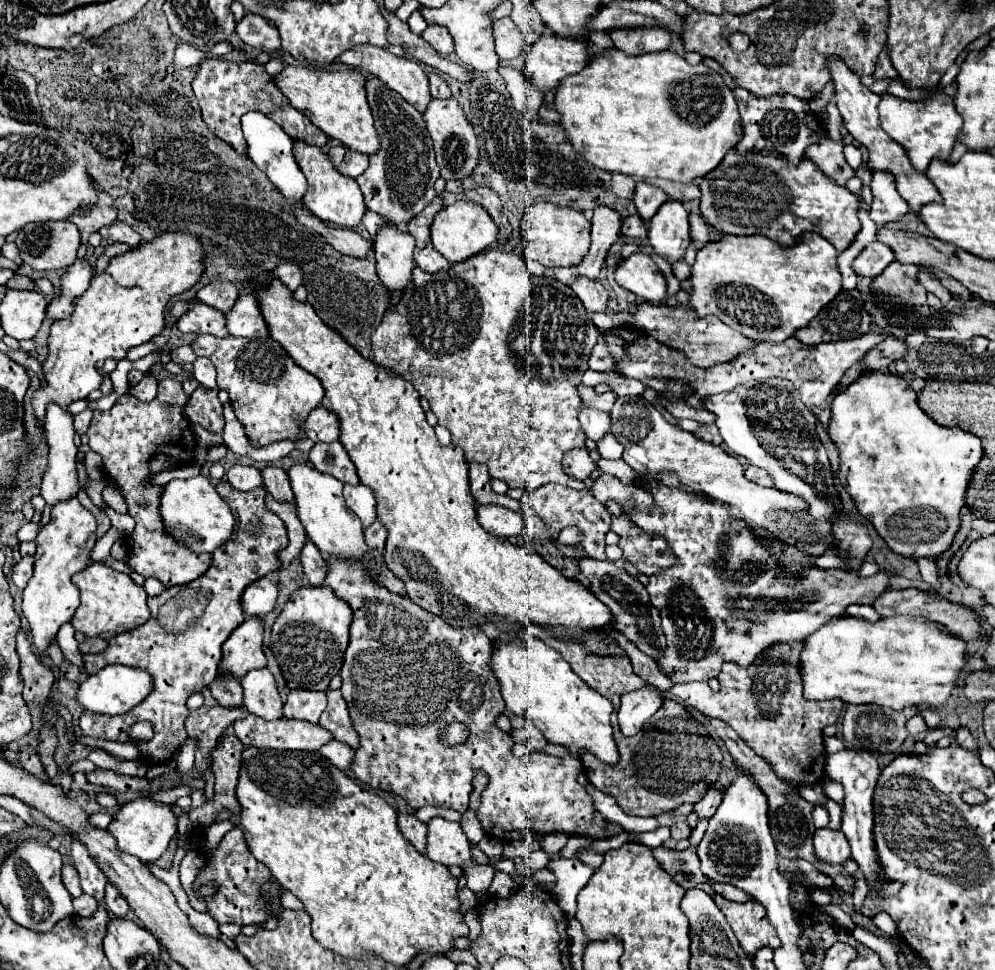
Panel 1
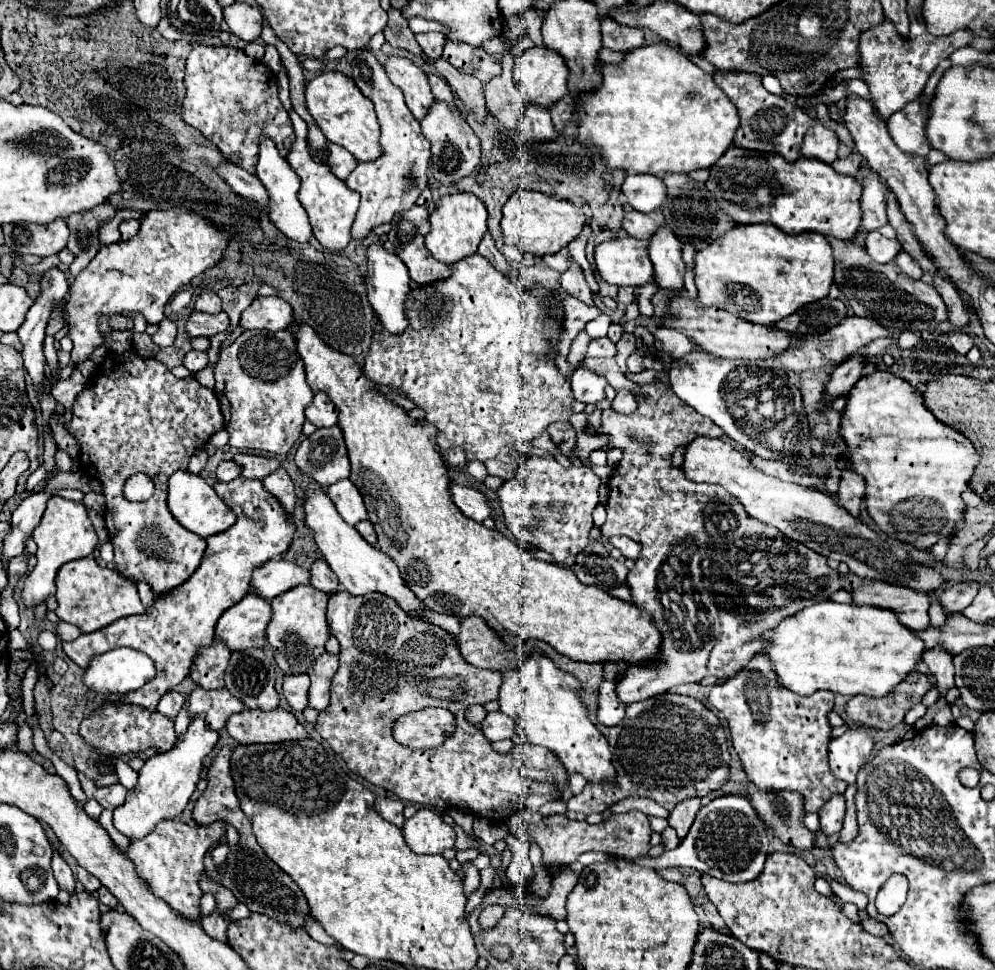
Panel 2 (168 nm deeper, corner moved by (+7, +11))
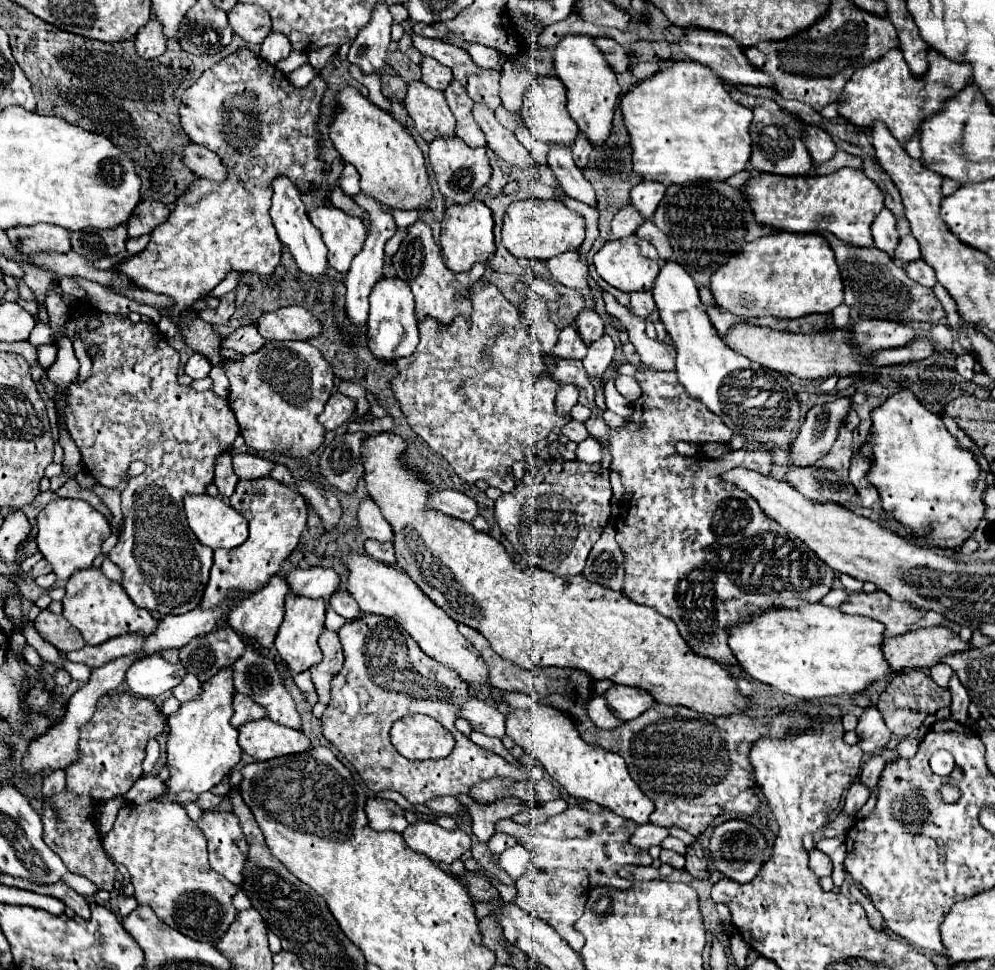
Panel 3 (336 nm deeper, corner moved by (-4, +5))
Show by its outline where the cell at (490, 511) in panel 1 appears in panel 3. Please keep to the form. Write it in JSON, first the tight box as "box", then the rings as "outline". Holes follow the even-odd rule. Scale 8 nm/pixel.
{"box":[425,491,477,521],"outline":[[[435,491],[429,495],[425,507],[461,521],[473,521],[473,517],[477,517],[477,503],[459,491]]]}

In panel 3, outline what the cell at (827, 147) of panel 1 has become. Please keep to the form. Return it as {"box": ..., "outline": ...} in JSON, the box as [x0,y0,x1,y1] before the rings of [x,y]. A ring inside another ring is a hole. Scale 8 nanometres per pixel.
{"box":[803,125,837,165],"outline":[[[805,125],[803,127],[803,141],[807,145],[807,151],[811,155],[811,159],[819,165],[823,161],[829,161],[837,147],[833,145],[831,137],[821,129],[821,127],[813,127],[813,125]]]}

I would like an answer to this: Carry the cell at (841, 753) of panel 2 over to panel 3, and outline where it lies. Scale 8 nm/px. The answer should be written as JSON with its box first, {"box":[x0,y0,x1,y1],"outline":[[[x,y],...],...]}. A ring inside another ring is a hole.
{"box":[857,709,891,753],"outline":[[[865,709],[863,711],[863,715],[859,717],[857,735],[859,735],[857,745],[865,753],[875,753],[879,747],[883,747],[891,741],[891,733],[889,733],[887,725],[883,723],[883,717],[877,709]]]}

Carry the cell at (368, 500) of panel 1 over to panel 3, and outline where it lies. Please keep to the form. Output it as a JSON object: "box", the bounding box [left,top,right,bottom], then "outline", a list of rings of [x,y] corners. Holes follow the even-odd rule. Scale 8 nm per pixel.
{"box":[357,499,393,543],"outline":[[[371,499],[361,501],[357,519],[359,519],[359,525],[361,525],[361,533],[367,539],[375,539],[375,541],[381,541],[381,543],[393,541],[393,529],[387,523],[387,519],[381,515],[381,509],[377,507],[375,501],[371,501]]]}

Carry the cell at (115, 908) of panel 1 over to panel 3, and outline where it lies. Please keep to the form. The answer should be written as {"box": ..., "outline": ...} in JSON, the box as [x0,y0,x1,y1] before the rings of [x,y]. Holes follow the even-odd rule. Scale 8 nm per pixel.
{"box":[111,895,137,917],"outline":[[[119,895],[115,899],[111,899],[111,911],[117,915],[117,917],[125,917],[129,915],[133,909],[137,907],[137,901],[135,897],[127,897],[127,895]]]}

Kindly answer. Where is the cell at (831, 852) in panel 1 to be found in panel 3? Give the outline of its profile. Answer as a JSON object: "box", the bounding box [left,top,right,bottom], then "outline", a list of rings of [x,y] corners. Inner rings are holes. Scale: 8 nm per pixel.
{"box":[843,781,871,815],"outline":[[[855,781],[855,783],[849,787],[849,791],[847,791],[845,807],[843,807],[843,809],[845,809],[849,815],[855,815],[855,813],[867,803],[869,795],[871,795],[869,787],[867,787],[865,783],[861,783],[861,781]]]}

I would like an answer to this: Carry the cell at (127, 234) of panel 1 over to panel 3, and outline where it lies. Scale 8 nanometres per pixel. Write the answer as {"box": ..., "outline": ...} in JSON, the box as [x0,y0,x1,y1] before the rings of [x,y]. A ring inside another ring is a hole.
{"box":[127,235,149,255],"outline":[[[149,235],[127,239],[127,253],[129,255],[137,255],[137,253],[141,253],[147,247],[147,243],[149,243]]]}

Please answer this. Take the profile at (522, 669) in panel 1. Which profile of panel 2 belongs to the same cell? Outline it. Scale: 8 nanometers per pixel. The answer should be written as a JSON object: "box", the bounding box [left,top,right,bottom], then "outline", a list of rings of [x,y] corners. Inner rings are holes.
{"box":[500,651,614,781],"outline":[[[536,651],[520,665],[520,669],[502,671],[500,711],[510,715],[518,731],[528,743],[552,749],[568,773],[582,773],[588,781],[604,781],[614,777],[612,753],[606,737],[588,719],[588,707],[582,703],[582,683],[560,671],[550,657]]]}

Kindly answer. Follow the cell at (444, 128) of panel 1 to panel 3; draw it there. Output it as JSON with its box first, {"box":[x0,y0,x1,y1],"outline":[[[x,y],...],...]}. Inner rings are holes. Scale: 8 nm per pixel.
{"box":[429,137,491,205],"outline":[[[437,137],[437,141],[433,141],[429,145],[429,163],[431,169],[435,173],[439,191],[445,199],[457,203],[457,205],[465,205],[469,201],[473,201],[475,193],[489,181],[491,177],[491,165],[487,159],[487,153],[483,147],[479,149],[471,149],[467,147],[459,137],[447,139],[447,137]]]}

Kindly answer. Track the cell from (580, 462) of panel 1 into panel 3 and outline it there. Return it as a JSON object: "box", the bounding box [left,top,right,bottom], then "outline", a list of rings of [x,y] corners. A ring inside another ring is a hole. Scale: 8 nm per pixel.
{"box":[561,419,589,443],"outline":[[[571,419],[571,421],[561,429],[561,433],[567,435],[567,439],[569,439],[569,441],[575,441],[575,443],[579,443],[579,441],[583,441],[583,439],[589,437],[585,425],[579,423],[579,421],[575,421],[575,419]]]}

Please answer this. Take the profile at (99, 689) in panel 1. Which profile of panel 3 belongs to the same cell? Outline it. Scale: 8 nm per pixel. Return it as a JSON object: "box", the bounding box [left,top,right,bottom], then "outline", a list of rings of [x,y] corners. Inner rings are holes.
{"box":[127,655,185,697],"outline":[[[149,655],[137,659],[127,671],[127,683],[137,697],[157,697],[181,683],[185,667],[167,661],[163,655]]]}

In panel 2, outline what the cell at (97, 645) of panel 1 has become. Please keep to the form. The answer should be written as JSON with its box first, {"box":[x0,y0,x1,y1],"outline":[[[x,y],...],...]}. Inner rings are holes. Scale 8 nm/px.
{"box":[56,621,82,641],"outline":[[[64,621],[56,627],[56,633],[58,633],[58,637],[62,641],[74,641],[74,639],[78,639],[82,635],[82,631],[78,627],[74,627],[70,623],[64,623]]]}

